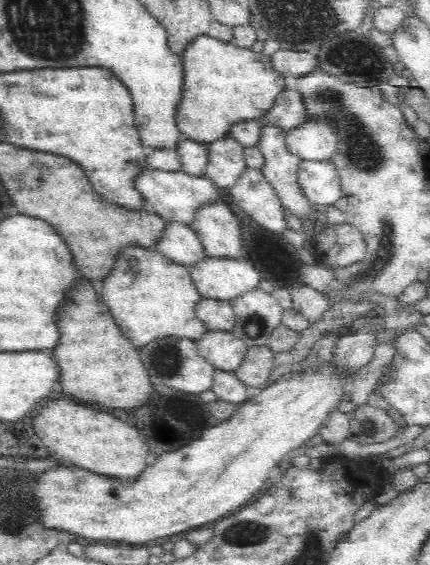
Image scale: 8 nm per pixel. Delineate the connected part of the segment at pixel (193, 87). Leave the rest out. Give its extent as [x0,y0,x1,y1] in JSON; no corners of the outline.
[178,36,287,145]

